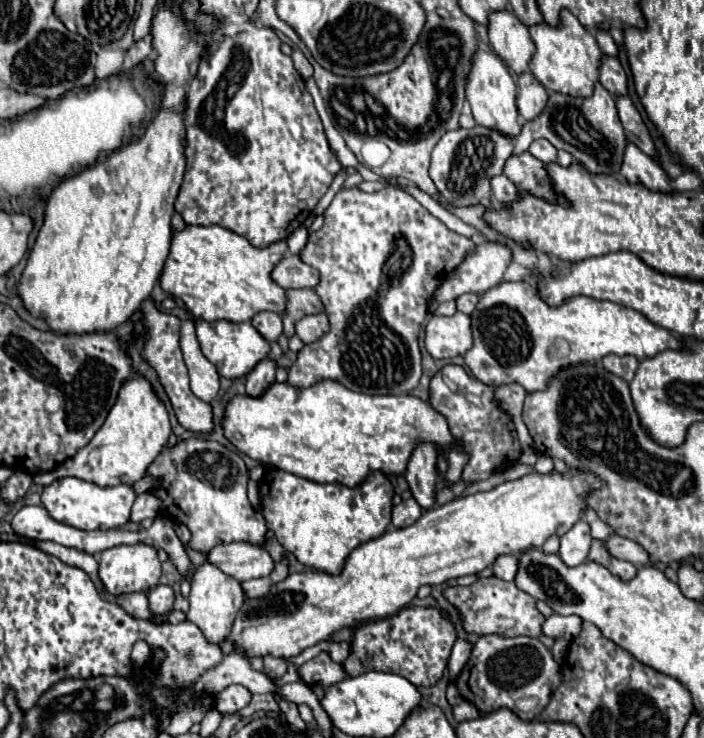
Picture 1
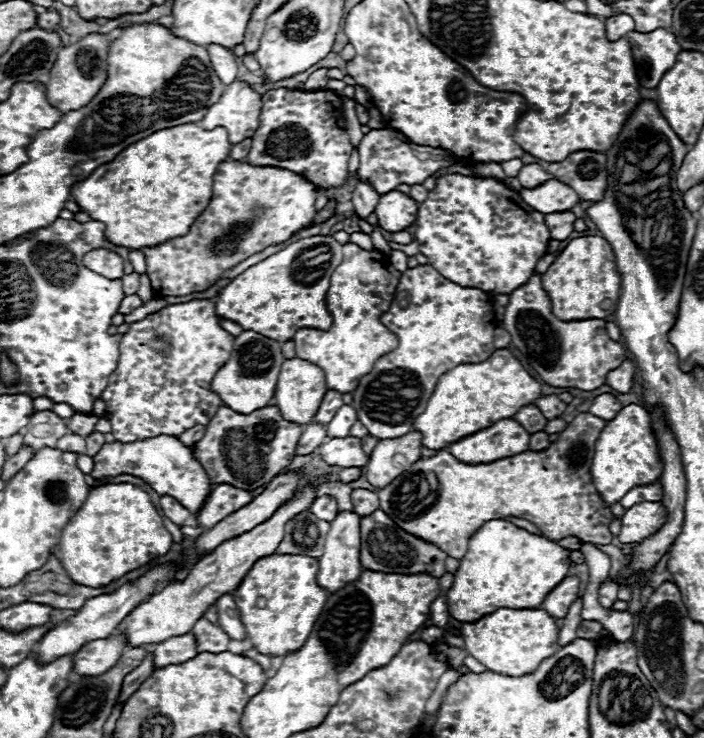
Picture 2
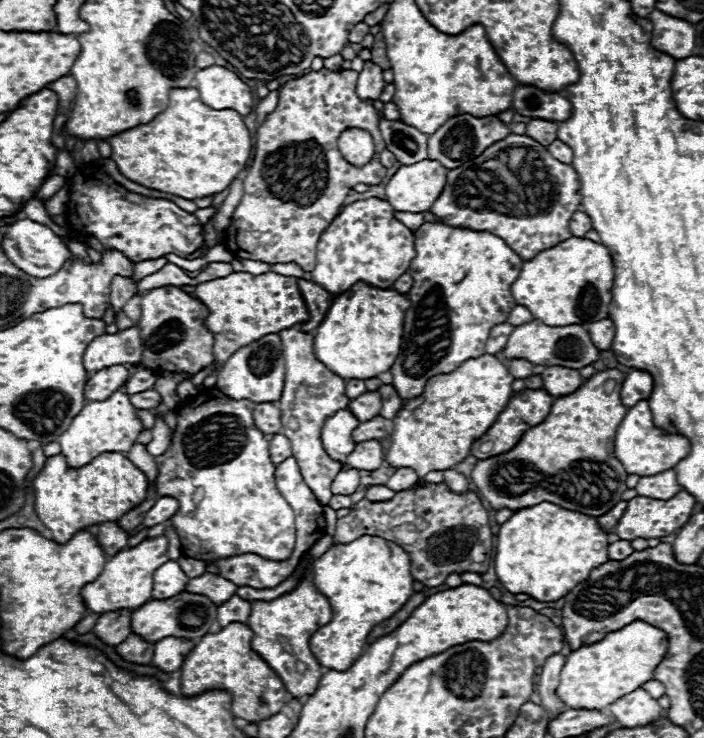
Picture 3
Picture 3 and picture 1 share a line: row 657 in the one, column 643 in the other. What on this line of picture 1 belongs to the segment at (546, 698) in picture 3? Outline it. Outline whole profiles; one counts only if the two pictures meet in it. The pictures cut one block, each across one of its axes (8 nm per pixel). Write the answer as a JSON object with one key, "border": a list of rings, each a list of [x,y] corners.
{"border":[[[610,536],[604,540],[610,556],[616,556],[618,560],[628,560],[636,566],[644,566],[648,564],[648,554],[644,552],[644,548],[640,548],[636,542],[622,538],[622,536]]]}

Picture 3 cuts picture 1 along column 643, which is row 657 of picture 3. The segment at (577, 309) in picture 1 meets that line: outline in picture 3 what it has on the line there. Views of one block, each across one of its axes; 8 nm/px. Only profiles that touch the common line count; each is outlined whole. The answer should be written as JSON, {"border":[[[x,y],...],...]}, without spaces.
{"border":[[[362,536],[354,540],[352,544],[330,546],[330,550],[314,562],[314,580],[316,580],[316,588],[330,600],[332,620],[310,638],[310,650],[314,658],[320,662],[320,666],[328,670],[338,670],[338,672],[348,670],[362,656],[368,632],[382,620],[396,614],[414,594],[414,588],[412,588],[414,578],[410,574],[408,552],[404,552],[396,542],[390,542],[378,536]]]}

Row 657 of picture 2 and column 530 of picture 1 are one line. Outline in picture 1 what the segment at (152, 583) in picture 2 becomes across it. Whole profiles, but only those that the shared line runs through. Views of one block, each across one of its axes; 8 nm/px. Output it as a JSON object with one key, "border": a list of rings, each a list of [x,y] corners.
{"border":[[[510,10],[494,12],[490,14],[488,36],[492,50],[508,60],[508,68],[512,68],[512,72],[528,72],[528,56],[536,50],[528,36],[528,26],[524,26]]]}

